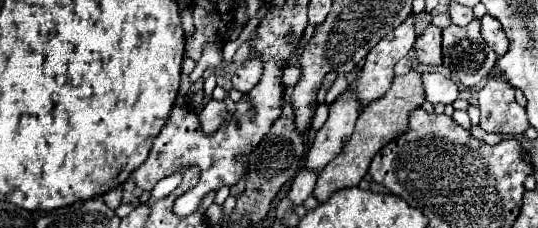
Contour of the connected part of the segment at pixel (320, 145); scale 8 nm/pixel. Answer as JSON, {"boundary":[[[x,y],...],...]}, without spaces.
{"boundary":[[[347,88],[331,106],[325,126],[317,132],[315,142],[309,148],[305,168],[319,174],[345,146],[353,134],[353,126],[359,118],[359,104],[353,90]]]}

